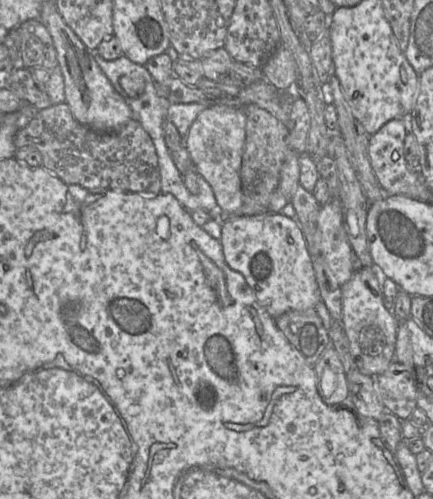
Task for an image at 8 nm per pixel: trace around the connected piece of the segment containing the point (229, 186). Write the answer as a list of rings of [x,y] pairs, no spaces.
[[[212,103],[194,120],[186,134],[185,145],[196,170],[211,186],[224,216],[237,216],[242,206],[240,170],[246,137],[244,106]]]

